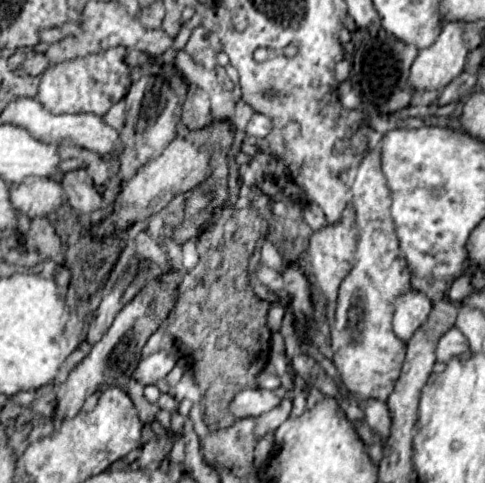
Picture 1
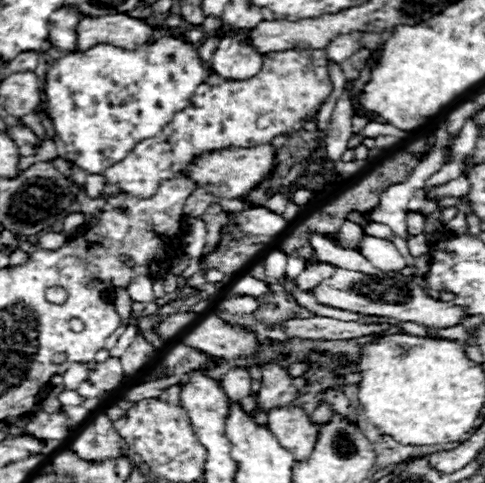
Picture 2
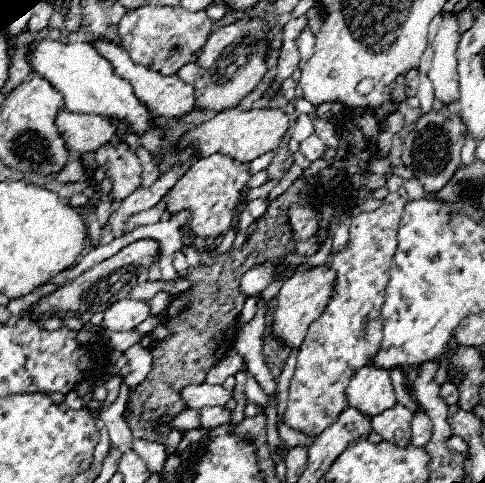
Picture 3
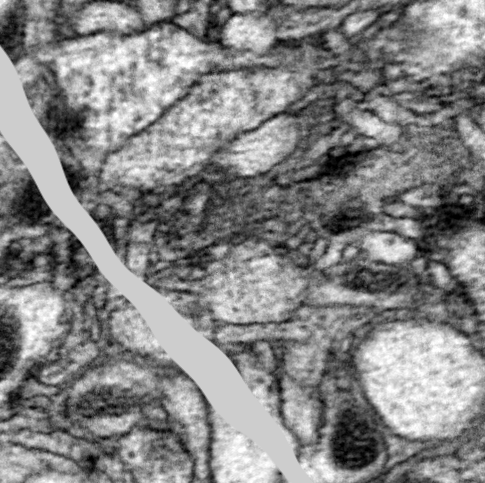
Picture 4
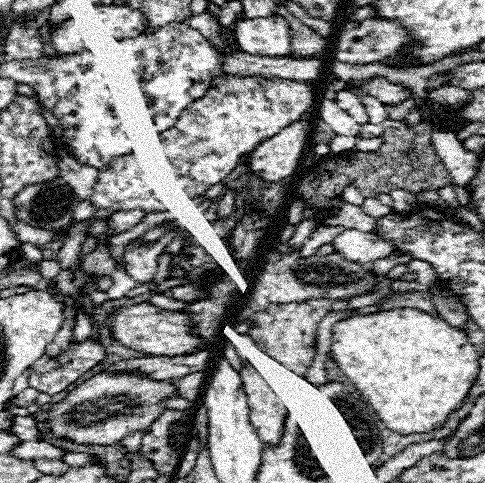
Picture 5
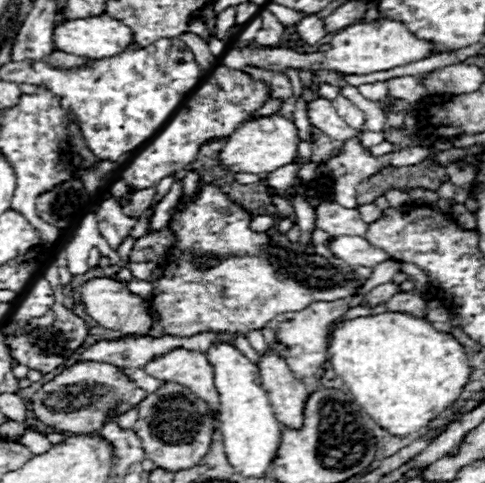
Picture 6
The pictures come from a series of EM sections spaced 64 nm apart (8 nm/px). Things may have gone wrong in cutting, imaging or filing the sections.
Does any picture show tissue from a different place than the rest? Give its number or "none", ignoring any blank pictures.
none

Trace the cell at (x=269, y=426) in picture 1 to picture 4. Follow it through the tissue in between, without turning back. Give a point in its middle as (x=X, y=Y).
(x=384, y=108)

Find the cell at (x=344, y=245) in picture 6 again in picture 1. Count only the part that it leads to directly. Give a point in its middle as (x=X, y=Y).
(x=157, y=366)

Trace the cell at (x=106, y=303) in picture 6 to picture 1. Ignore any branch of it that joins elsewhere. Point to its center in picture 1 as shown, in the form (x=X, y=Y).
(x=181, y=166)

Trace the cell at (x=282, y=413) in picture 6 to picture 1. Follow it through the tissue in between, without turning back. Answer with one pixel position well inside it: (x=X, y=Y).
(x=37, y=195)

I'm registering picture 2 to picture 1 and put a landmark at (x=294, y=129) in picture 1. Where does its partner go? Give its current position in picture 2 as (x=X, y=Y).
(x=128, y=260)

